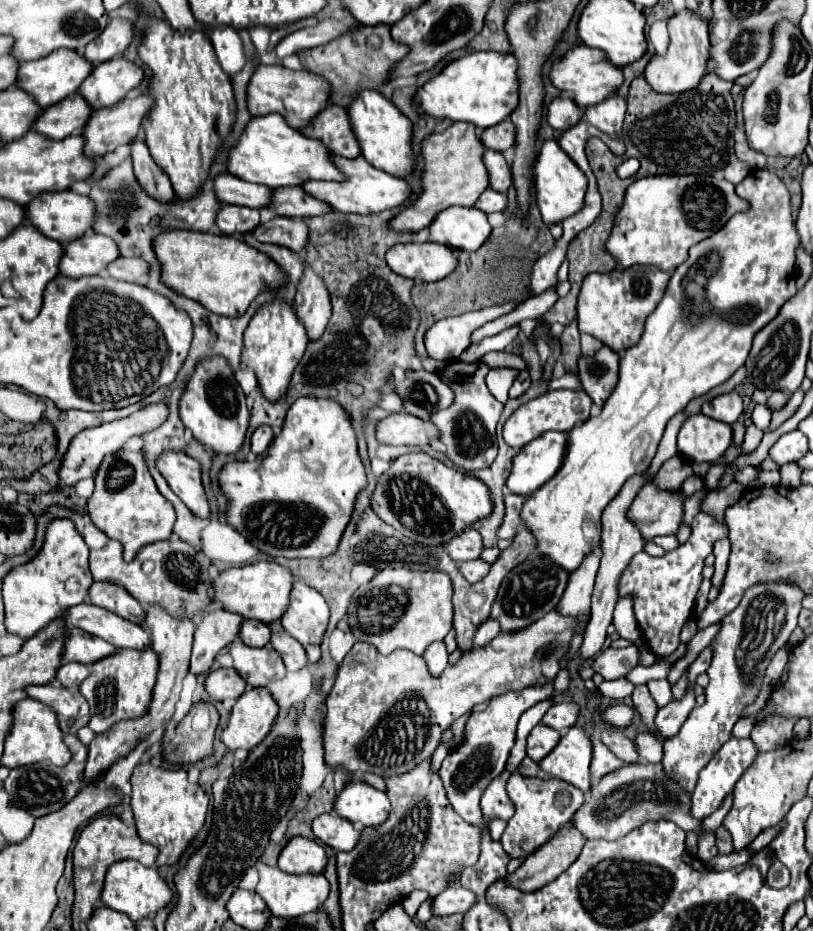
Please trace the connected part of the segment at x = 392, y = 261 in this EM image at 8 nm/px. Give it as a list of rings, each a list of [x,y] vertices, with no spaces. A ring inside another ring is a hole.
[[[436,242],[396,244],[396,248],[388,250],[386,262],[396,274],[424,282],[442,280],[452,274],[458,264],[454,250]]]

